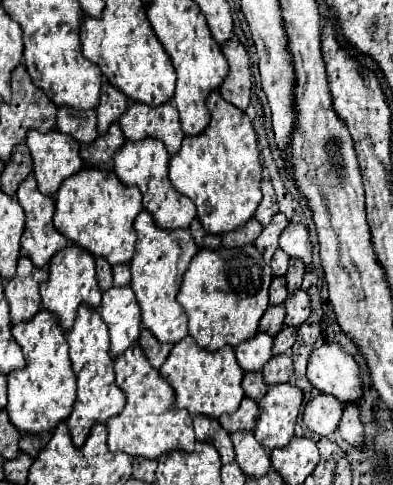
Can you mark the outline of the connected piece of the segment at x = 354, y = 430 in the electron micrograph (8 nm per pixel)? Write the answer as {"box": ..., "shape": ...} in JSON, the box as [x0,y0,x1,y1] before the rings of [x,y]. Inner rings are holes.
{"box":[338,404,364,448],"shape":[[[356,404],[344,406],[344,412],[342,412],[342,418],[340,418],[338,432],[342,434],[342,438],[344,438],[348,444],[358,446],[358,448],[362,446],[362,442],[364,442],[364,428],[362,428],[360,412],[358,412]]]}

